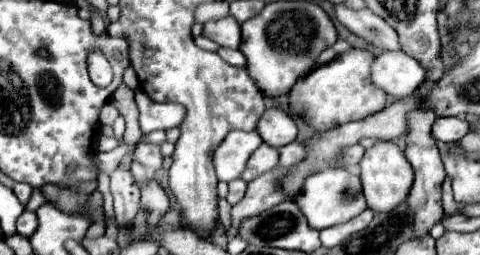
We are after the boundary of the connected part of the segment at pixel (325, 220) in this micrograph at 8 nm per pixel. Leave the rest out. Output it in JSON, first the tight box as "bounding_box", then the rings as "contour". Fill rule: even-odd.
{"bounding_box":[296,168,366,230],"contour":[[[328,168],[320,174],[312,174],[312,178],[304,182],[304,190],[300,192],[300,198],[296,198],[296,204],[300,206],[300,210],[304,210],[308,224],[316,230],[348,222],[366,208],[360,176],[352,174],[346,168]]]}

